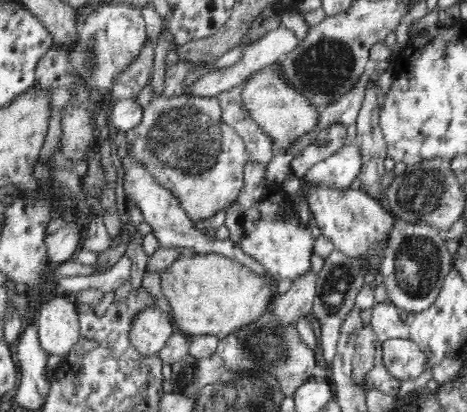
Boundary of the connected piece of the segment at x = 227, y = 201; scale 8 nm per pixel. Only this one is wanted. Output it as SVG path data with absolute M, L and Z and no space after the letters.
M152 73L147 84L136 96L136 101L143 110L142 120L136 128L125 131L130 146L130 157L143 164L155 181L165 186L176 197L192 223L204 222L237 200L244 186L245 164L251 160L250 152L246 150L243 138L238 136L235 128L222 120L217 97L183 93L172 97L166 97L164 94L153 95L149 85L151 78Z

